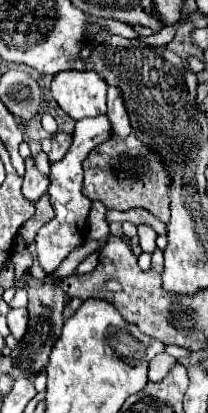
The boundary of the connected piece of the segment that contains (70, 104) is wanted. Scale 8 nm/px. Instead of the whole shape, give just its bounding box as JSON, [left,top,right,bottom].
[51,70,107,120]

